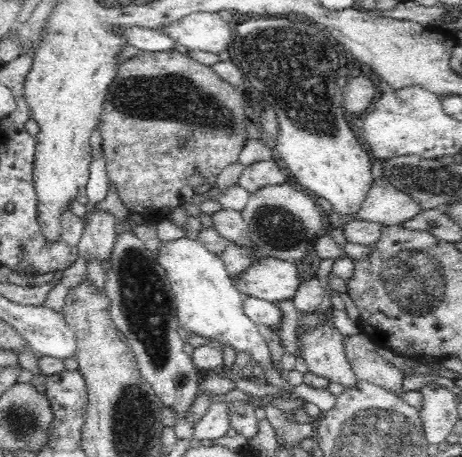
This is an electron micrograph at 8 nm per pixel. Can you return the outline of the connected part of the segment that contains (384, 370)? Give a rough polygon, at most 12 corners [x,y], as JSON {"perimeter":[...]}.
{"perimeter":[[362,331],[344,340],[361,383],[402,397],[405,375],[378,355]]}

